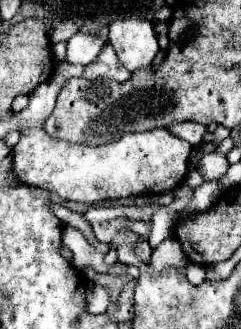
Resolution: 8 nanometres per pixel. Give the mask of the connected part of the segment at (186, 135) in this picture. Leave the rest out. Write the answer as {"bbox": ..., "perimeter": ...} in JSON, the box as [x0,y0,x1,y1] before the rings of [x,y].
{"bbox":[168,122,206,146],"perimeter":[[[180,122],[168,128],[174,136],[184,138],[186,142],[190,142],[192,146],[198,146],[202,142],[202,136],[206,132],[206,126],[200,126],[198,122]]]}

